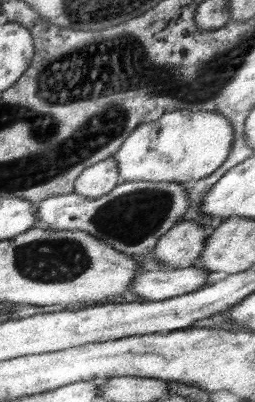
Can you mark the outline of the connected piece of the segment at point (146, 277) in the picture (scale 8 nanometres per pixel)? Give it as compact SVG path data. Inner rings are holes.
M194 265L183 268L152 270L138 273L129 290L143 297L145 301L162 301L177 295L184 295L206 286L214 277Z

